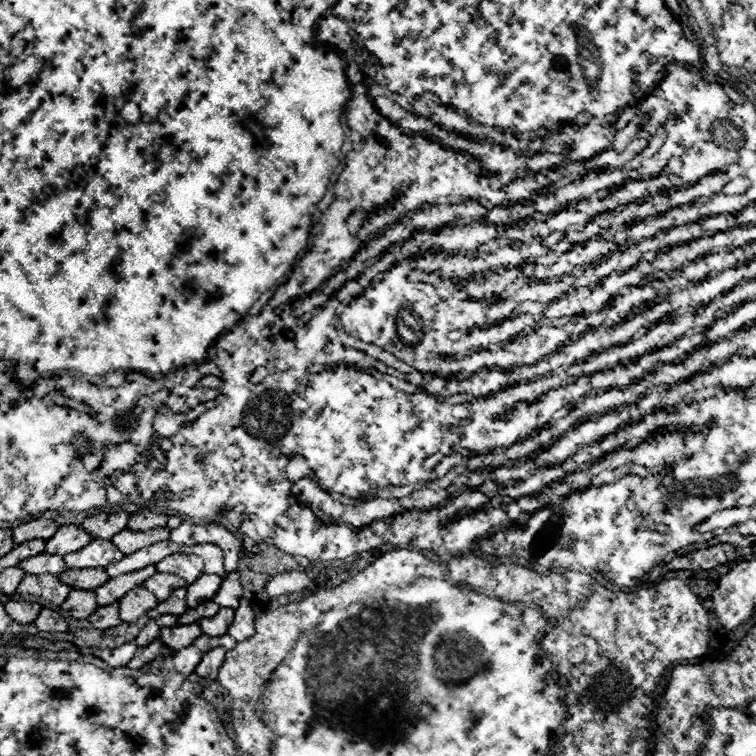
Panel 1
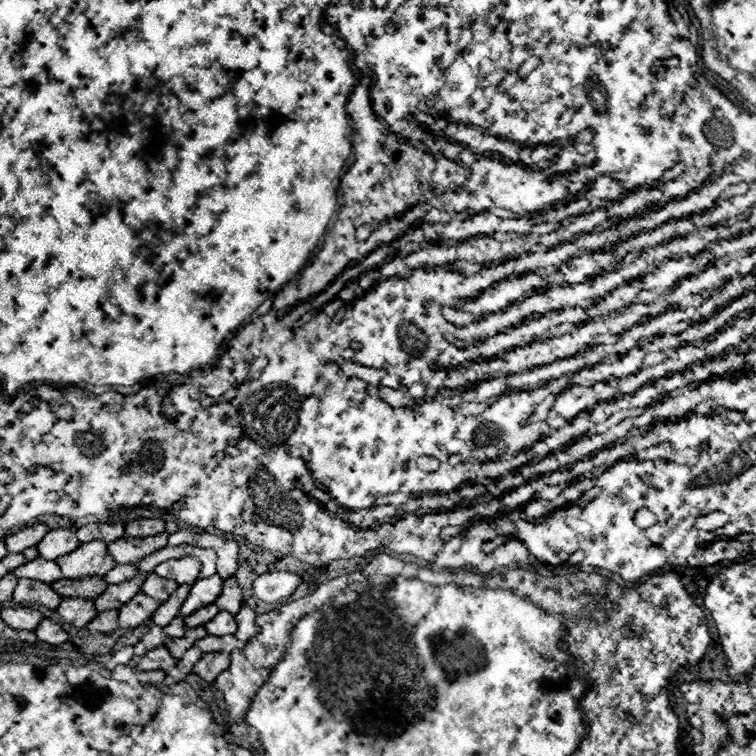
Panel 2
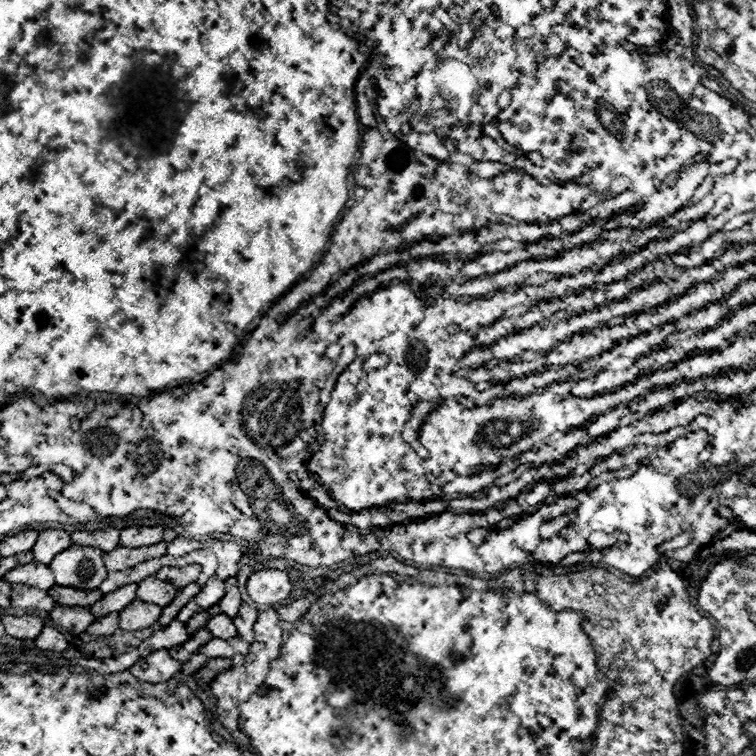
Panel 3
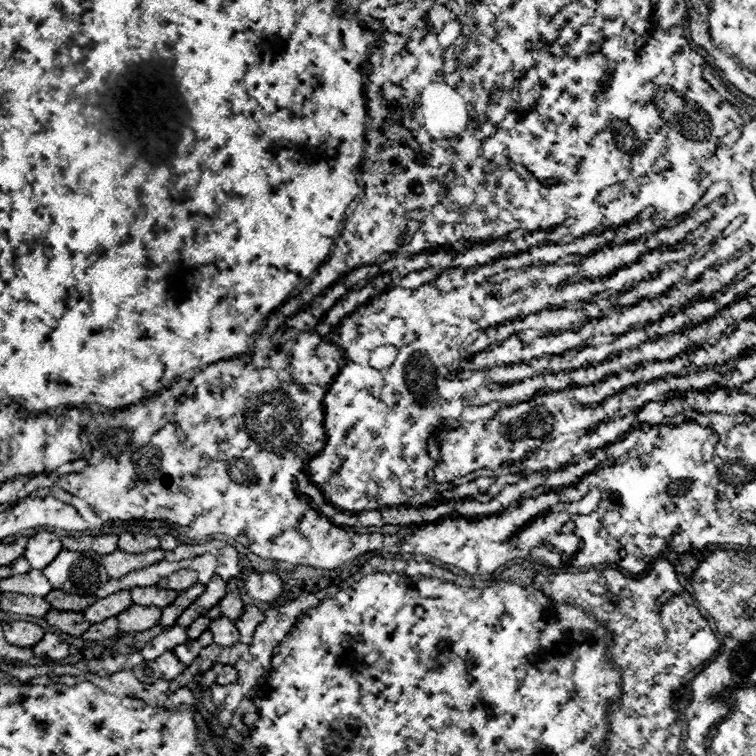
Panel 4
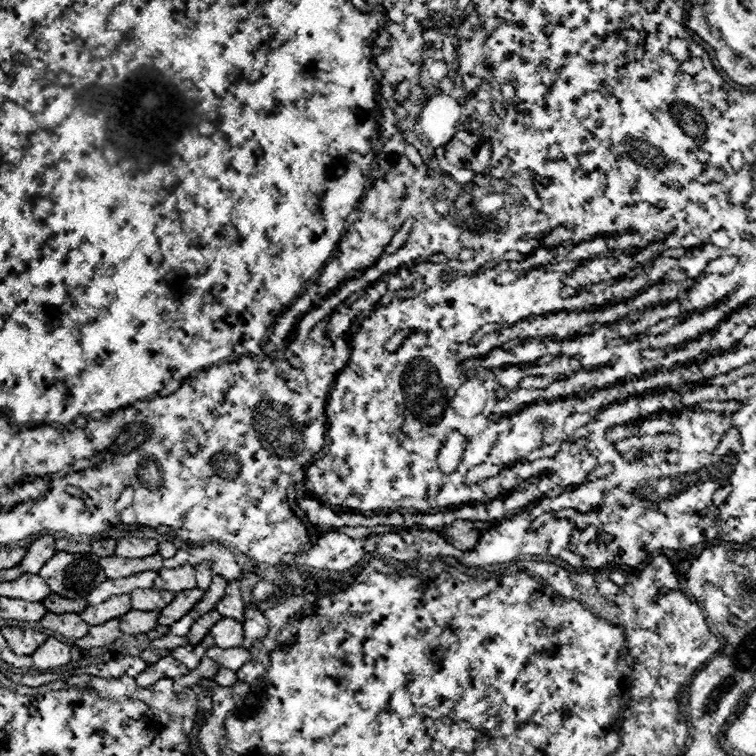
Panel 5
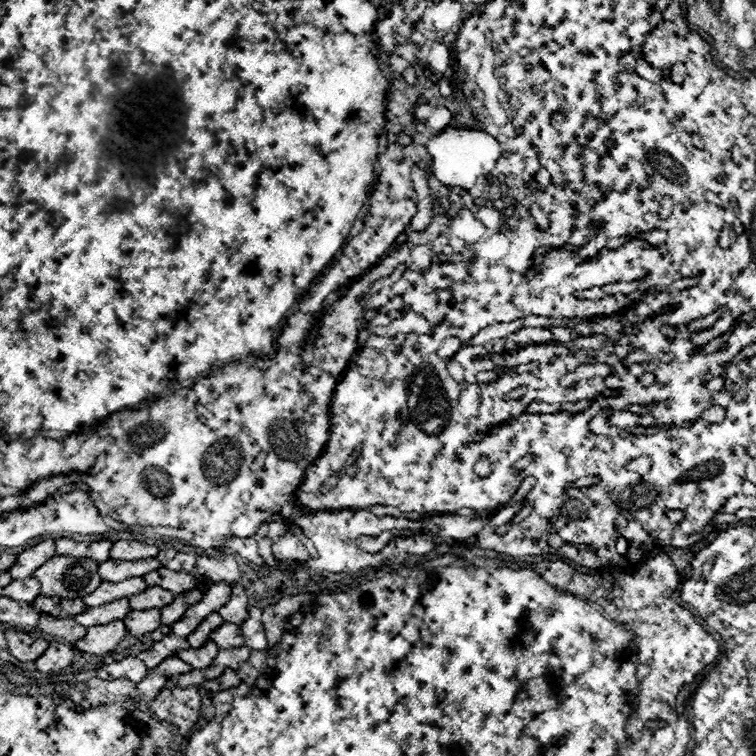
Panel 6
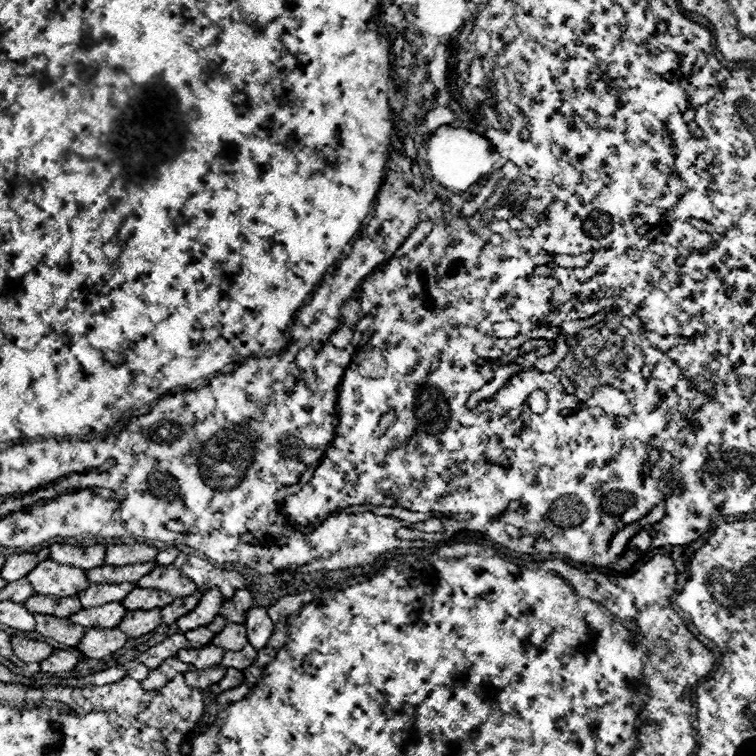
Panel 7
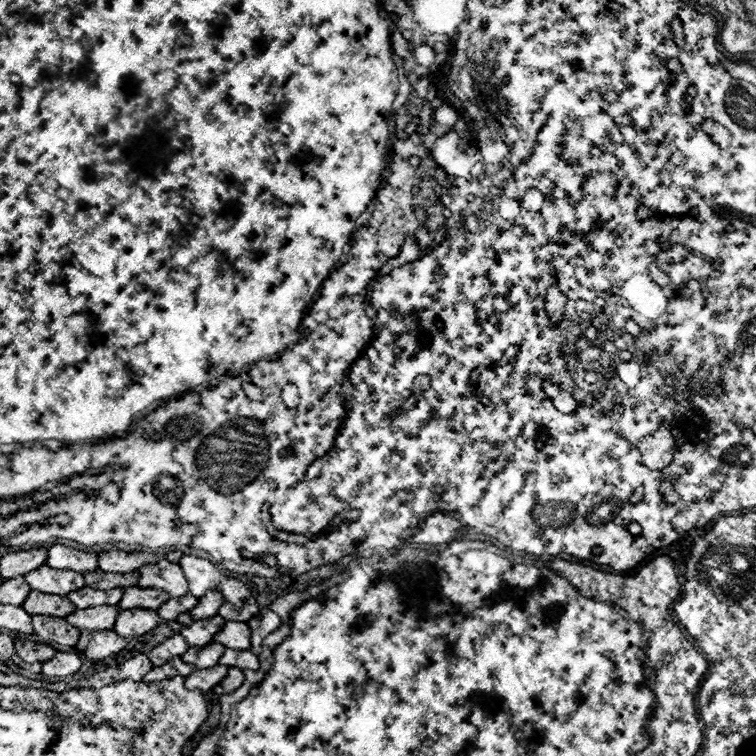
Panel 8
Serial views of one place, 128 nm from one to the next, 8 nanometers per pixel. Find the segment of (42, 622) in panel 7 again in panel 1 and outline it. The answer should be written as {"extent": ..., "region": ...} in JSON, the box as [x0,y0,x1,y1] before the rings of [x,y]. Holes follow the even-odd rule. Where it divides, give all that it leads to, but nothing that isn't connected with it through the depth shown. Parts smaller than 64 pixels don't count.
{"extent":[62,590,98,620],"region":[[[72,590],[72,594],[68,594],[68,598],[62,604],[62,610],[66,610],[76,620],[88,618],[96,608],[98,604],[94,590]]]}

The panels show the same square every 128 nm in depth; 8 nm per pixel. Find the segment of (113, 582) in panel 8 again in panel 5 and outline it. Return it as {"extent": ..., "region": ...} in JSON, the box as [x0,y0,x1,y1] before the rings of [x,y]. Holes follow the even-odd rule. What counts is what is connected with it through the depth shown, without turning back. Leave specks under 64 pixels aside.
{"extent":[100,554,162,580],"region":[[[152,554],[152,558],[100,558],[100,566],[106,572],[108,578],[116,580],[116,578],[128,578],[132,574],[138,572],[146,572],[146,570],[160,570],[162,568],[162,556],[160,554]]]}

